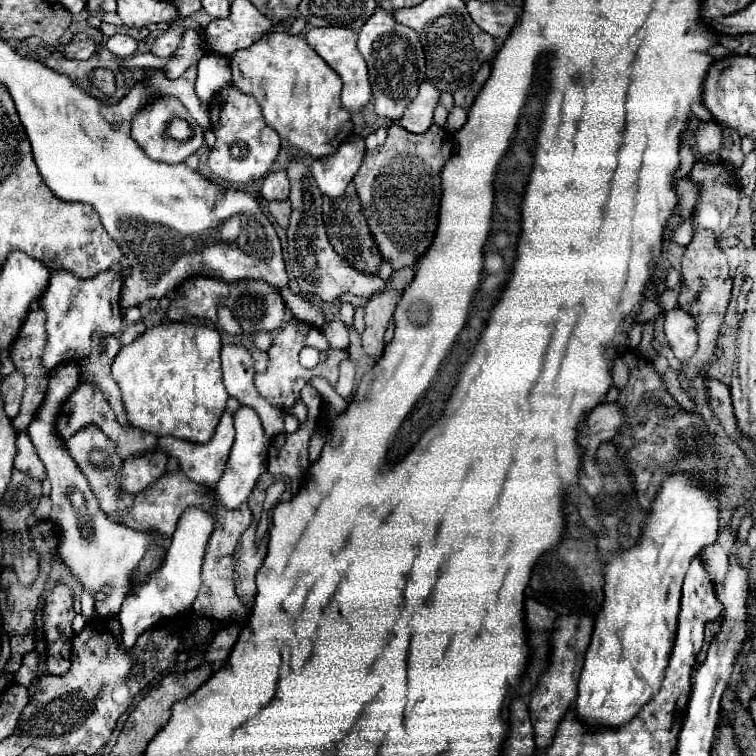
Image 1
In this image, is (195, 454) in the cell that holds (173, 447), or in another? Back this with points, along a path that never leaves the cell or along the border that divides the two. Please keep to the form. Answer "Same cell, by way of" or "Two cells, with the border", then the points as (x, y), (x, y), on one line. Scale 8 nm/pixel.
Same cell, by way of (195, 457)

